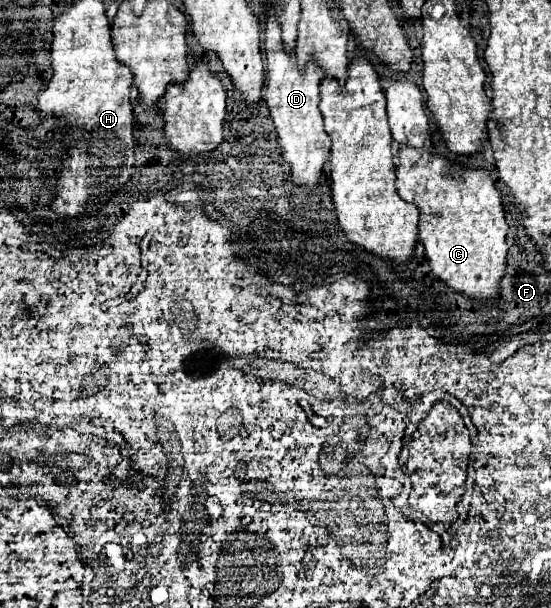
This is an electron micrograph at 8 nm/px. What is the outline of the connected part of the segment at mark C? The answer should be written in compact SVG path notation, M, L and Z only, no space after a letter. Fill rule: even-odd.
M400 149L400 165L396 169L396 189L404 201L410 201L420 211L420 241L424 243L426 257L430 261L432 275L446 283L450 291L464 293L466 297L488 303L500 295L500 281L506 273L506 233L508 225L504 219L504 207L500 191L484 169L464 169L458 163L450 163L430 149L418 153L416 149Z

